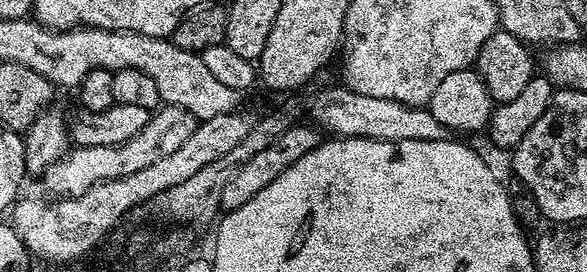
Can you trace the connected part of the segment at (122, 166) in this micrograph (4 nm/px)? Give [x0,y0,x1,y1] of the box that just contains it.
[42,110,197,198]

